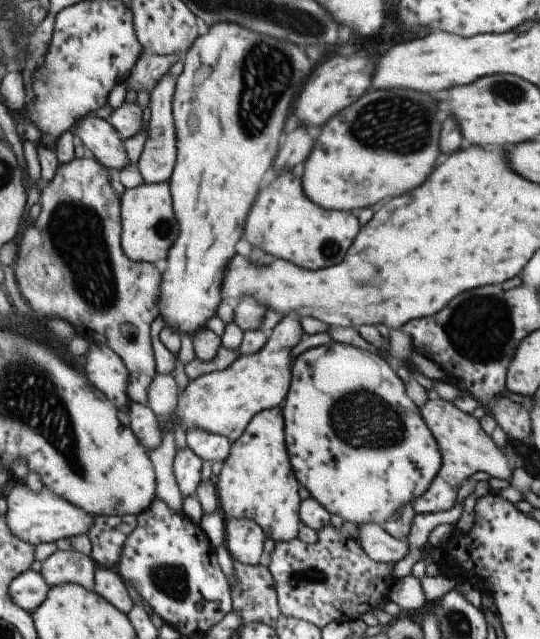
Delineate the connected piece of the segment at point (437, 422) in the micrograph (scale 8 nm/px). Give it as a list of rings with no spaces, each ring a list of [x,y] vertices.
[[[433,395],[418,407],[422,415],[422,422],[431,432],[435,445],[441,455],[441,467],[433,481],[429,483],[427,491],[411,501],[415,513],[435,513],[447,511],[455,505],[457,490],[473,473],[485,471],[489,477],[496,477],[501,481],[510,481],[511,467],[507,463],[506,453],[500,446],[495,445],[491,438],[481,429],[477,418],[460,411],[453,403],[443,401]]]

